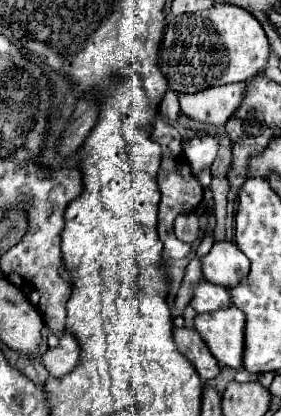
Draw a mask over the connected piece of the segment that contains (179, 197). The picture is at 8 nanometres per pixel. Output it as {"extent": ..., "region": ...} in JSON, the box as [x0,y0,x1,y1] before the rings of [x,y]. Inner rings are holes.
{"extent":[150,120,204,262],"region":[[[154,120],[152,122],[152,130],[150,136],[154,142],[158,142],[162,146],[162,162],[160,162],[160,170],[158,170],[158,188],[160,188],[160,208],[158,208],[158,234],[160,240],[164,242],[164,254],[162,260],[164,262],[174,262],[180,258],[188,258],[192,252],[192,246],[178,240],[174,234],[174,218],[182,212],[194,212],[200,202],[202,202],[202,192],[204,188],[196,182],[194,174],[190,172],[190,166],[186,164],[184,156],[182,156],[182,136],[180,132],[170,126],[166,120]]]}

